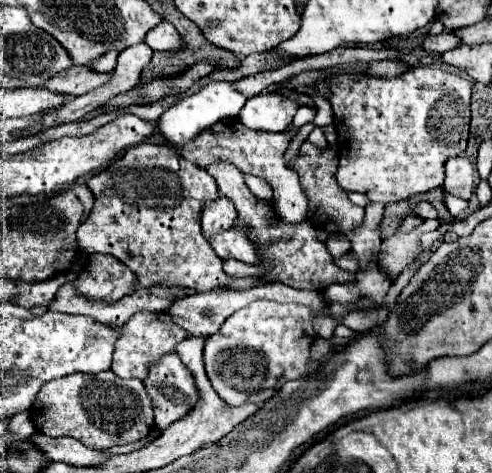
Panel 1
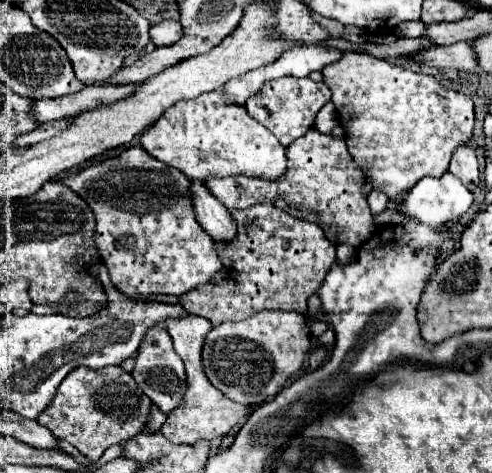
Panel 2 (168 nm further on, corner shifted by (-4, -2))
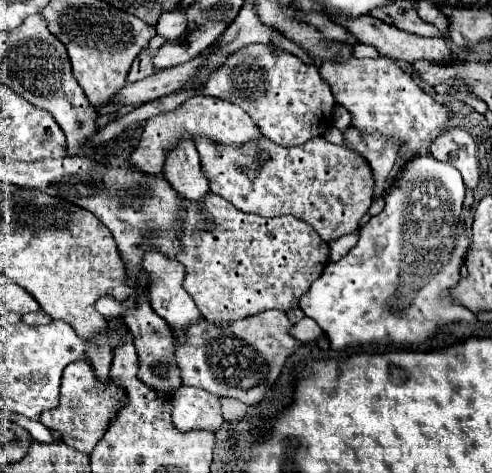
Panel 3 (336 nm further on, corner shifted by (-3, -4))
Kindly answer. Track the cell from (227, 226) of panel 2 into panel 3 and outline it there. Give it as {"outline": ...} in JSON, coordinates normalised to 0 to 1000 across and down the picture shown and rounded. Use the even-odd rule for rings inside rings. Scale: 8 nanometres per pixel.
{"outline":[[[368,298],[368,307],[360,307],[352,323],[343,323],[343,332],[335,336],[331,374],[364,412],[384,425],[413,425],[425,404],[425,387],[409,366],[404,323],[392,298]]]}

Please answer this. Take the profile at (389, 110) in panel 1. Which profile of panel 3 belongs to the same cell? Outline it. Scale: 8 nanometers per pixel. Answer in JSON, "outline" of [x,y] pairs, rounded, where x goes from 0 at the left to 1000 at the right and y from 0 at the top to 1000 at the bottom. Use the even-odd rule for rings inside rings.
{"outline":[[[705,125],[697,133],[652,133],[652,163],[673,180],[689,222],[713,235],[717,268],[734,281],[778,281],[815,298],[811,332],[819,340],[872,323],[876,302],[913,268],[917,239],[909,226],[884,218],[848,175],[803,137],[799,125]]]}

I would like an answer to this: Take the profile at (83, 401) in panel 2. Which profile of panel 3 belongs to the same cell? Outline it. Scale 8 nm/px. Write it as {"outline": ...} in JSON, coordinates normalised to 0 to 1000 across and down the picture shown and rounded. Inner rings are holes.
{"outline":[[[165,759],[132,776],[132,789],[124,801],[124,852],[116,865],[83,873],[79,890],[100,907],[120,911],[128,920],[128,932],[140,945],[152,945],[169,958],[185,958],[193,941],[205,932],[205,924],[213,920],[217,899],[238,882],[238,869],[250,856],[254,856],[254,831],[226,810],[209,814],[189,793],[185,772],[173,759]]]}

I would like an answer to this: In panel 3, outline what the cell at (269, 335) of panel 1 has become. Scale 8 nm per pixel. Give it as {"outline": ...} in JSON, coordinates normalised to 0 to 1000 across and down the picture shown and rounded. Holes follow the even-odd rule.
{"outline":[[[535,658],[518,670],[482,674],[474,683],[425,683],[417,674],[400,679],[400,687],[384,687],[384,704],[376,704],[376,721],[356,717],[356,763],[364,772],[364,797],[372,814],[409,818],[445,839],[474,839],[502,856],[526,852],[551,814],[563,805],[575,763],[596,746],[608,729],[591,708],[587,696],[596,683],[583,674],[579,658]]]}

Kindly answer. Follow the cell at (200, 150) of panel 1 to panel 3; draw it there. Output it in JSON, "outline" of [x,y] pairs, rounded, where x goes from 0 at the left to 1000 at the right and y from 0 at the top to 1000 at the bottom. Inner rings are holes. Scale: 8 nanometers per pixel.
{"outline":[[[388,205],[368,226],[360,226],[356,235],[315,243],[299,256],[299,268],[291,273],[291,285],[283,294],[278,315],[258,336],[262,353],[270,362],[287,362],[287,366],[303,366],[303,370],[327,370],[339,319],[348,319],[348,311],[356,311],[356,298],[364,298],[364,290],[376,290],[376,285],[380,290],[421,285],[433,298],[453,302],[453,307],[494,307],[506,294],[530,290],[530,273],[514,260],[514,252],[490,226],[482,226],[474,218],[445,214],[437,205]]]}

